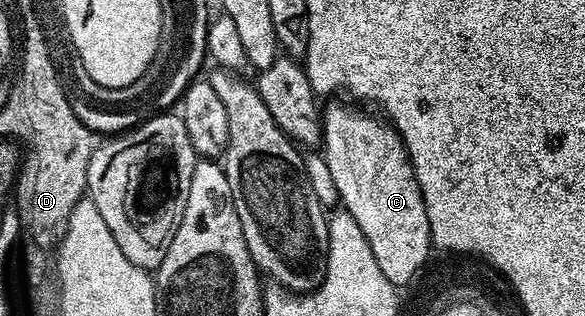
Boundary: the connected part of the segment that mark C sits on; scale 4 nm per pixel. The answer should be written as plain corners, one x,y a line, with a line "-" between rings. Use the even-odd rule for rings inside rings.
333,103
329,108
326,106
323,111
323,154
327,169
331,169
331,177
335,181
340,206
349,216
355,217
354,224
359,225
363,237
367,237
371,253
375,253
375,261
379,261
379,269
383,269
383,277
401,289
404,283
416,277
417,270
429,259
429,209
423,201
421,186
409,160
409,149
401,140
401,134
392,123
378,115
368,115
345,103

